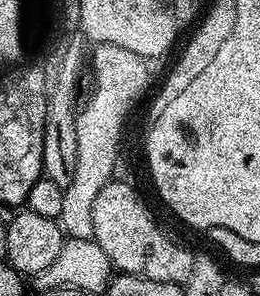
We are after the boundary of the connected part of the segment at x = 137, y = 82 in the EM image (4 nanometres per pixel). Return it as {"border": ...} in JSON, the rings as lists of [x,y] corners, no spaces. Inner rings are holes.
{"border":[[[100,43],[93,48],[94,56],[89,56],[88,67],[94,70],[94,88],[90,91],[90,96],[86,99],[86,104],[81,104],[80,110],[77,112],[74,124],[76,125],[76,177],[72,179],[72,185],[66,187],[63,193],[63,208],[57,218],[63,232],[72,239],[93,239],[94,226],[92,225],[92,205],[96,205],[96,197],[100,197],[100,191],[104,189],[104,185],[111,182],[115,178],[114,166],[118,163],[118,142],[122,139],[122,122],[130,115],[130,110],[134,107],[134,102],[145,93],[150,87],[150,71],[146,68],[147,60],[133,46],[123,45],[121,43]]]}

